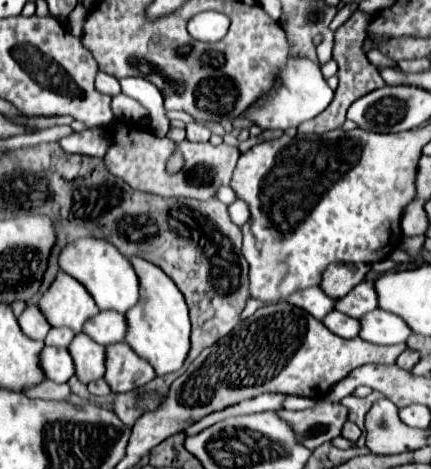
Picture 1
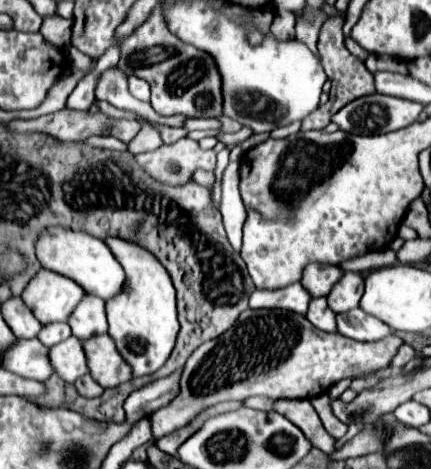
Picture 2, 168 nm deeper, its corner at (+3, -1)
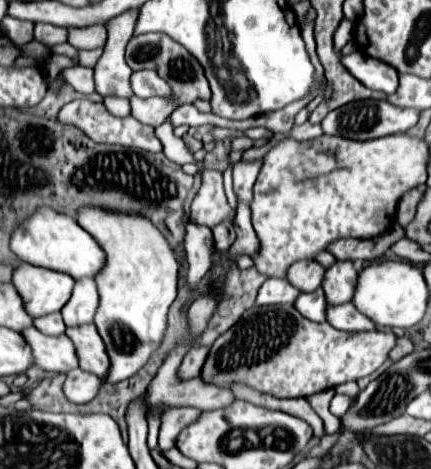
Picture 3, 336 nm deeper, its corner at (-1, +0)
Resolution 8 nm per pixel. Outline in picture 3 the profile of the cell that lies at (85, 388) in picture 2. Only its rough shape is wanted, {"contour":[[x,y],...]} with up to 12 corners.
{"contour":[[76,368],[64,394],[74,404],[94,400],[102,380]]}

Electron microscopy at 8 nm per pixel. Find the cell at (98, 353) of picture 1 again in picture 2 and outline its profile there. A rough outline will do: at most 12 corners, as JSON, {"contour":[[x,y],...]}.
{"contour":[[80,339],[50,347],[54,373],[68,383],[88,373]]}

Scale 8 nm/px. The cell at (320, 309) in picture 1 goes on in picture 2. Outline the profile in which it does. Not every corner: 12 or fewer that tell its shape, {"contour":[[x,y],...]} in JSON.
{"contour":[[300,283],[256,289],[252,309],[286,309],[304,315],[308,291]]}

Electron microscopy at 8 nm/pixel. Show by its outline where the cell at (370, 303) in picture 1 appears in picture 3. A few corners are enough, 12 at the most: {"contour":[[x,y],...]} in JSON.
{"contour":[[350,260],[330,266],[322,284],[328,304],[350,302],[358,270]]}

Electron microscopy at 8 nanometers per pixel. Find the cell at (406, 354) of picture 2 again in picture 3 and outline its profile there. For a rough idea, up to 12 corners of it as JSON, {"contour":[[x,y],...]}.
{"contour":[[398,338],[390,350],[390,358],[396,360],[408,356],[414,346],[408,338]]}

